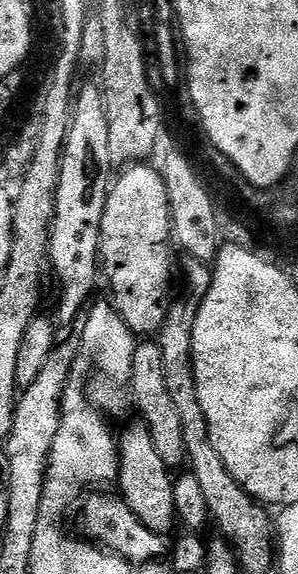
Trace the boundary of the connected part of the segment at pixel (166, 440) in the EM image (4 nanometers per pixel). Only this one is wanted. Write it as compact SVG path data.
M143 340L136 345L131 361L131 381L129 394L135 397L135 406L139 409L142 425L147 427L149 440L153 440L153 448L157 448L157 456L165 460L169 468L183 466L187 461L185 440L181 433L181 420L171 403L169 392L165 389L165 371L161 361L161 348L158 341Z

